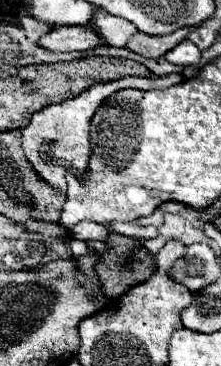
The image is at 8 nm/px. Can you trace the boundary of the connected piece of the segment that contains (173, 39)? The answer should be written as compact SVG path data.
M181 27L171 35L161 35L161 37L153 37L153 35L145 35L145 33L137 33L135 39L131 39L127 43L127 47L143 57L161 57L167 51L171 51L173 47L177 47L183 39L187 39L189 31L193 27Z

